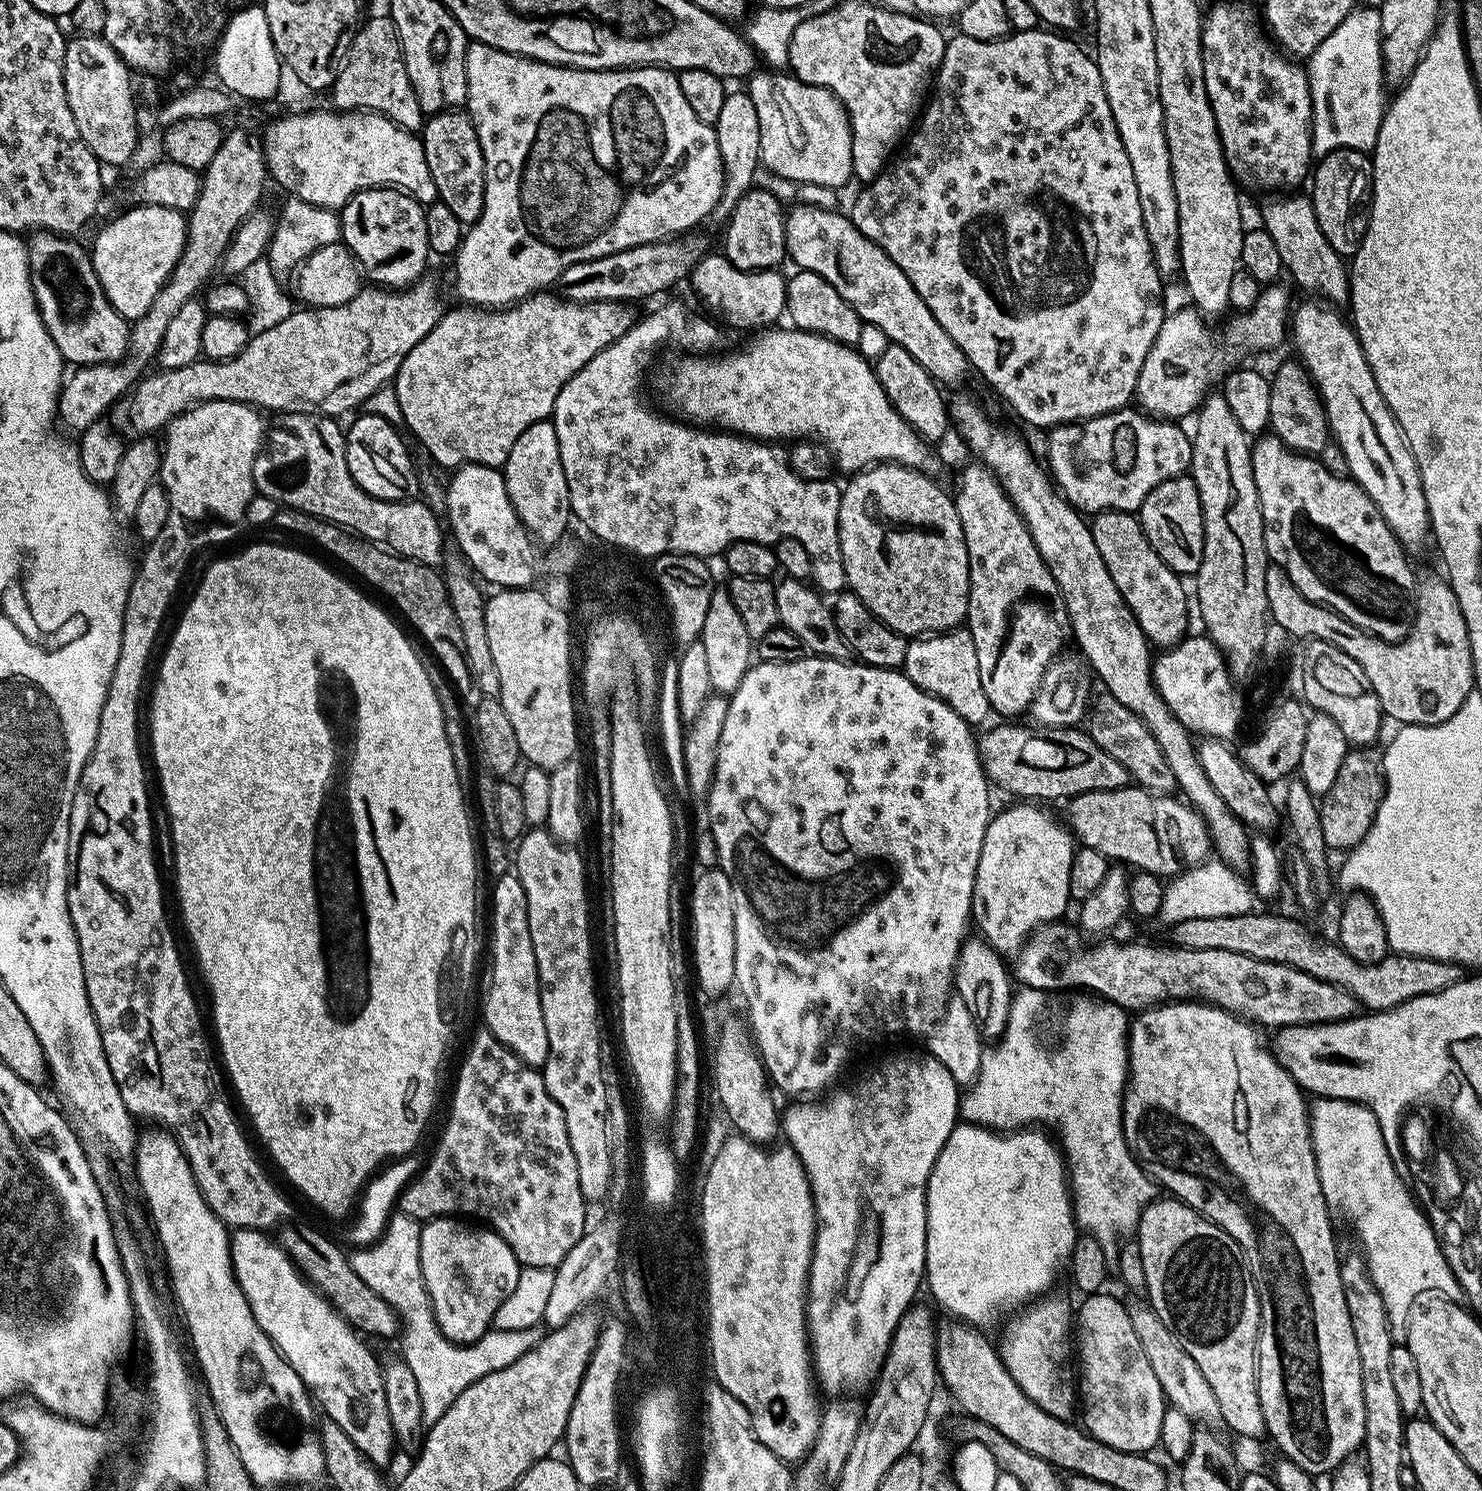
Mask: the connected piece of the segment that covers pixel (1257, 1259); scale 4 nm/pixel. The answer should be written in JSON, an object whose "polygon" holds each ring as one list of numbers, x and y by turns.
{"polygon":[[1189,998,1187,1000,1178,1000,1175,1002,1165,1002,1150,1008,1137,1011,1134,1019,1131,1021,1128,1029,1128,1083,1124,1089,1124,1141,1128,1143,1128,1149,1132,1155,1136,1157,1136,1161,1140,1163,1144,1173,1151,1176,1153,1181,1161,1189,1164,1188,1165,1193,1171,1194,1175,1199,1180,1200,1184,1204,1188,1204,1195,1212,1200,1213,1205,1220,1209,1220,1211,1224,1217,1224,1222,1230,1226,1230,1226,1234,1230,1234,1230,1238,1234,1238,1234,1242,1238,1242,1238,1246,1242,1246,1244,1251,1244,1259,1248,1262,1248,1268,1252,1272,1252,1281,1256,1283,1256,1293,1260,1295,1260,1341,1256,1347,1256,1377,1258,1378,1258,1398,1262,1406,1262,1414,1264,1415,1264,1427,1267,1435,1272,1435,1272,1440,1281,1448,1283,1455,1287,1459,1292,1460,1298,1466,1302,1466,1302,1470,1319,1474,1319,1472,1328,1472,1327,1474,1335,1473,1336,1469,1353,1455,1352,1452,1361,1447,1364,1442,1364,1431,1366,1430,1366,1406,1362,1406,1362,1366,1358,1362,1358,1342,1354,1342,1354,1326,1350,1326,1350,1310,1346,1310,1346,1294,1342,1290,1342,1278,1340,1277,1340,1256,1336,1252,1336,1236,1332,1233,1332,1220,1330,1209,1326,1198,1322,1194,1322,1182,1318,1178,1318,1166,1316,1165,1316,1155,1312,1149,1312,1129,1310,1127,1310,1108,1304,1099,1305,1093,1302,1091,1300,1085,1294,1082,1292,1075,1286,1071,1285,1068,1277,1062,1276,1057,1272,1055,1269,1045,1266,1040,1260,1037,1261,1029,1255,1023,1249,1022,1236,1015,1235,1012,1227,1012,1225,1008,1218,1008,1214,1004,1207,1002,1197,1002,1195,999]]}

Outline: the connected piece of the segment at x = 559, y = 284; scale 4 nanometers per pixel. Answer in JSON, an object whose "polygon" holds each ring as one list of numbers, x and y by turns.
{"polygon":[[684,234,679,238,659,240,653,244,643,244,642,246,634,246,630,250,606,254,602,258,578,262,567,268,559,280,556,281,555,291,563,299,573,300,575,304,593,304,594,302,606,302,607,300,637,302,636,300,644,300,647,296,656,296,659,292,674,287,679,280,687,281,689,279,692,269,696,267,702,253,705,251,703,238,692,235,696,234]]}

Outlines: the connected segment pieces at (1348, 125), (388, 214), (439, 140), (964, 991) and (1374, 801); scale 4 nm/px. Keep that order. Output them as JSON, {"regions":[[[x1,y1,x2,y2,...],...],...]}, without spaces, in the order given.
{"regions":[[[1367,6,1353,8,1350,14,1346,14,1346,18,1342,18,1342,22,1338,22,1338,30,1334,30,1334,34,1330,34,1330,38,1326,38,1326,42,1322,42,1322,46,1318,46,1318,50,1314,50,1314,54,1307,57,1306,67,1308,69,1308,81,1310,82,1310,98,1312,99,1313,153,1317,157,1321,157,1339,148,1353,148,1359,152,1371,153,1372,149,1376,146,1378,130,1380,129,1380,124,1384,121,1384,113,1386,111,1386,96,1384,100,1386,77,1384,75,1384,59,1382,58,1382,18,1380,17,1379,8,1369,8]],[[367,188,348,199,339,213,342,242,373,285,399,290,409,288,425,275,430,253,424,210,425,205,399,188]],[[445,110,429,115,422,128,422,139,439,203,450,206,461,224,475,224,484,205,484,159,467,111]],[[982,938,972,939,965,939,960,947,960,957,956,959,954,973,954,992,966,1006,966,1010,970,1010,981,1037,999,1038,1006,1030,1006,1022,1012,1009,1014,984,1010,979,1009,969,1008,972,1004,969,1005,961,1000,954,993,951]],[[1354,748,1348,752,1333,786,1320,804,1322,834,1325,835,1328,848,1334,852,1336,850,1348,852,1360,844,1362,838,1369,832,1384,796,1383,771,1379,763,1377,761,1375,763,1364,752,1367,751,1360,748]]]}

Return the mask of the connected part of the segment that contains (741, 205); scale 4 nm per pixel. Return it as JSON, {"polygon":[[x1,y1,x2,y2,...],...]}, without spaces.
{"polygon":[[753,186,736,203,732,215,727,217,728,229,724,232,722,255,743,272,766,272,779,269,786,260,788,247,784,241,784,217,786,208,772,192]]}

